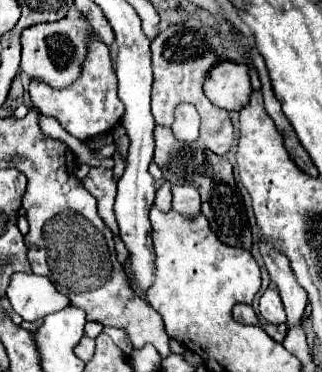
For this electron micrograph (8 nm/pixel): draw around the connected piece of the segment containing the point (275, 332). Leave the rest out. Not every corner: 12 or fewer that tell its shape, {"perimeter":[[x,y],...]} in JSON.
{"perimeter":[[286,323],[265,324],[263,328],[279,343],[284,340],[288,329]]}

